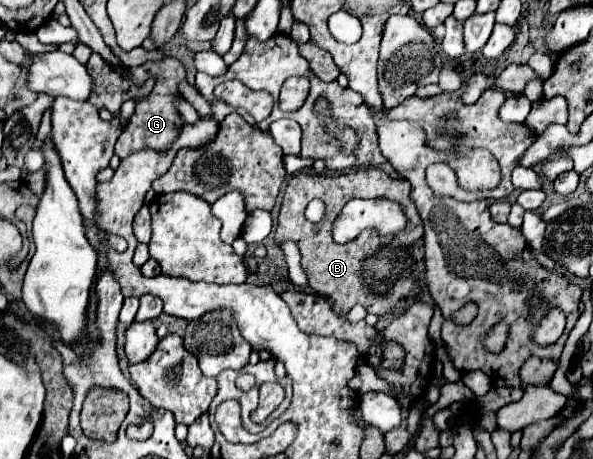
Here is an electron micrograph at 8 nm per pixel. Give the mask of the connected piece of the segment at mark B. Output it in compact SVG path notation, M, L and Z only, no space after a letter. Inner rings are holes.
M368 167L368 169L358 169L358 171L350 171L344 175L312 175L312 173L296 173L282 197L282 207L280 207L280 215L278 215L278 229L276 229L276 243L282 241L296 241L301 254L301 267L308 277L308 287L312 287L318 295L330 299L334 303L334 307L340 313L348 313L356 303L364 305L368 313L374 315L386 315L392 311L392 307L408 297L408 295L416 295L418 287L416 281L412 279L412 271L406 271L406 275L402 279L398 279L398 283L392 287L390 295L386 297L374 297L364 285L362 285L362 273L360 273L360 265L368 255L374 255L378 251L378 247L382 245L382 237L370 237L374 243L372 245L364 245L360 239L346 243L346 245L338 245L332 239L332 221L336 219L336 215L340 213L342 205L348 203L352 197L386 197L392 199L396 203L402 205L408 225L406 231L400 233L400 247L408 247L412 243L416 243L418 239L422 239L424 229L422 229L422 219L416 211L414 201L410 199L410 183L404 179L392 179L388 177L384 171L376 169L376 167ZM312 199L322 199L326 205L326 213L324 219L320 223L310 223L304 217L304 209Z

